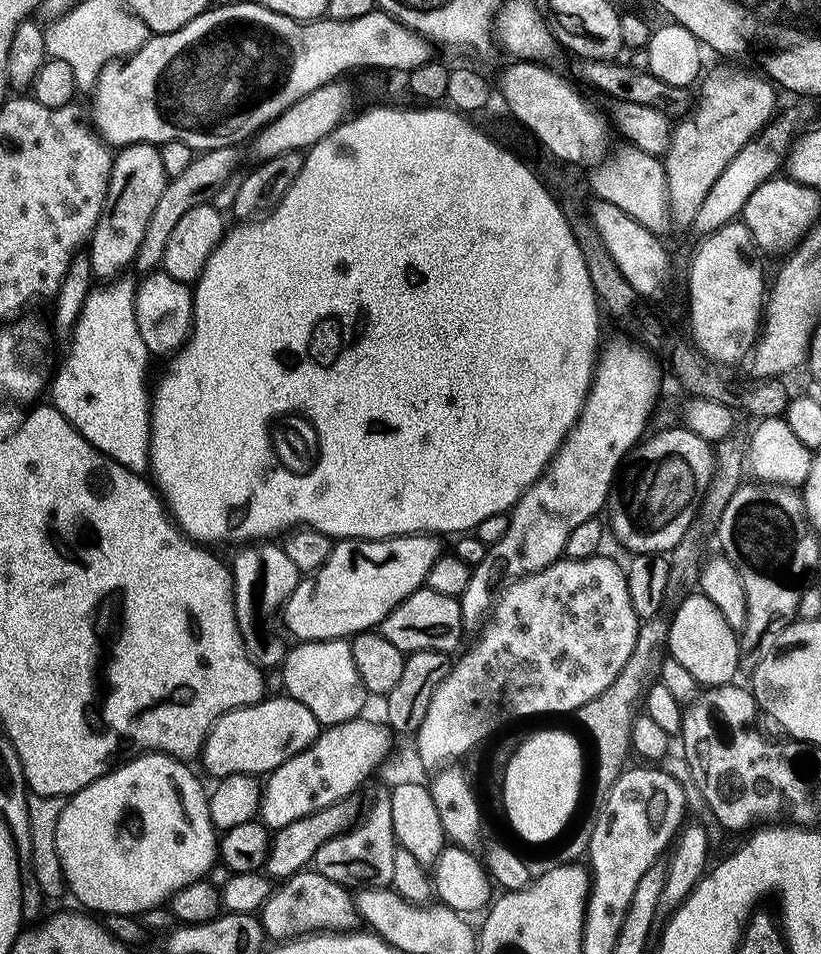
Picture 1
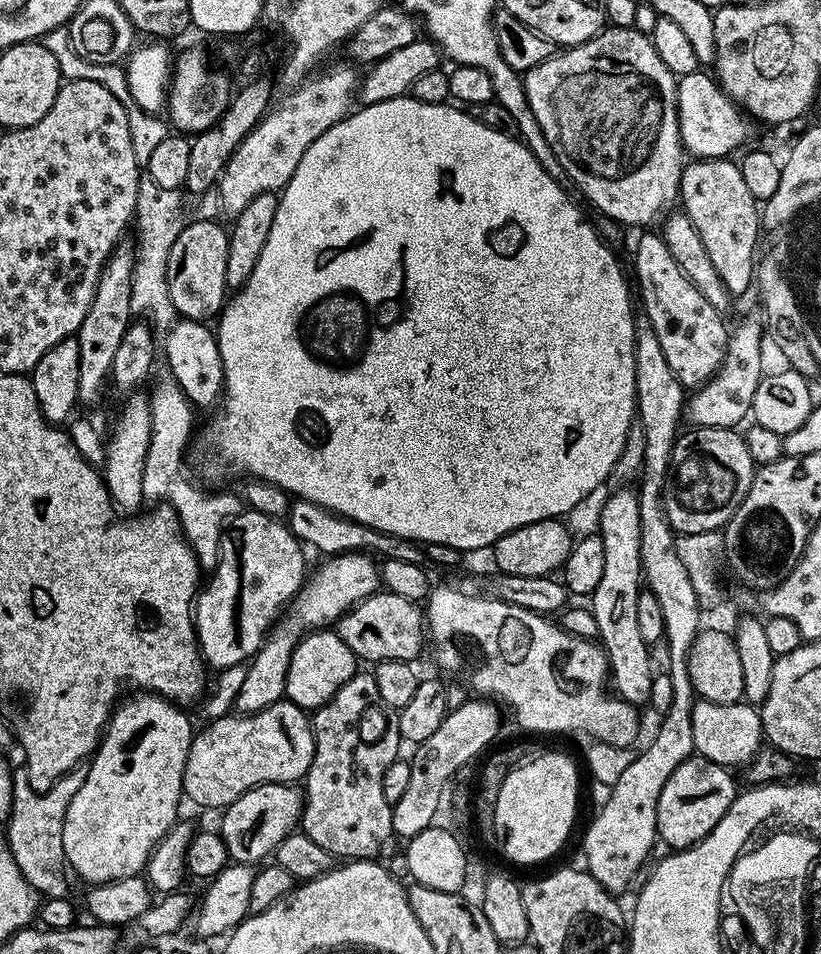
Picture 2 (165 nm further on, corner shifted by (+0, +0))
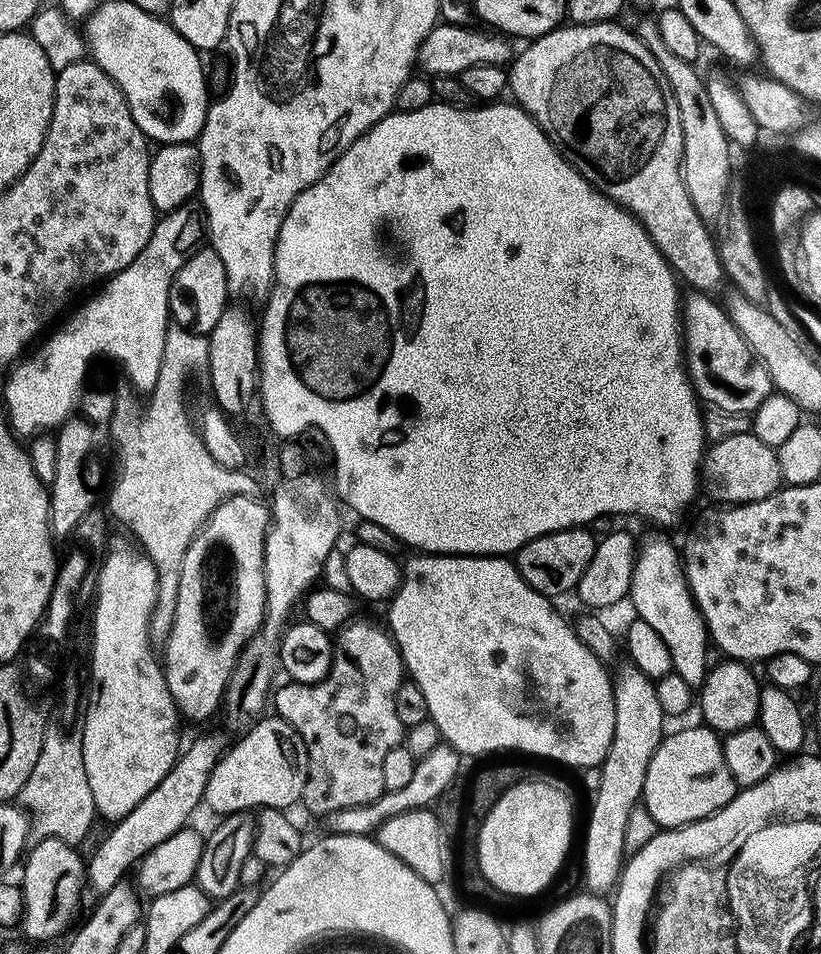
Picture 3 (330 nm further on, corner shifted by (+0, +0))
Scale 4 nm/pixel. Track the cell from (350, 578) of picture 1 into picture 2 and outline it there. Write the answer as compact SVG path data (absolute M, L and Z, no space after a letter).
M361 551L333 555L325 559L318 572L305 581L293 602L287 605L279 620L268 630L260 650L249 661L246 679L235 702L237 713L261 712L266 710L266 706L285 699L290 658L308 630L320 630L333 625L352 605L359 604L379 589L379 567L371 560L367 553Z

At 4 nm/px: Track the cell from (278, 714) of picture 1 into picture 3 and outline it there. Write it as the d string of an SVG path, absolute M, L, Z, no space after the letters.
M269 714L262 719L257 719L247 729L249 732L233 748L231 745L214 766L203 799L210 811L233 814L261 808L288 810L291 804L301 803L308 777L306 746L298 730L282 717Z

